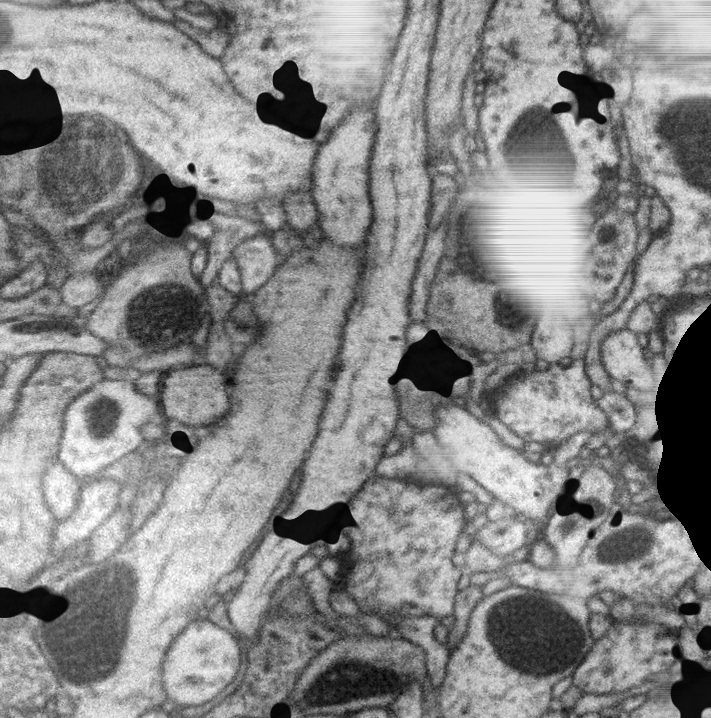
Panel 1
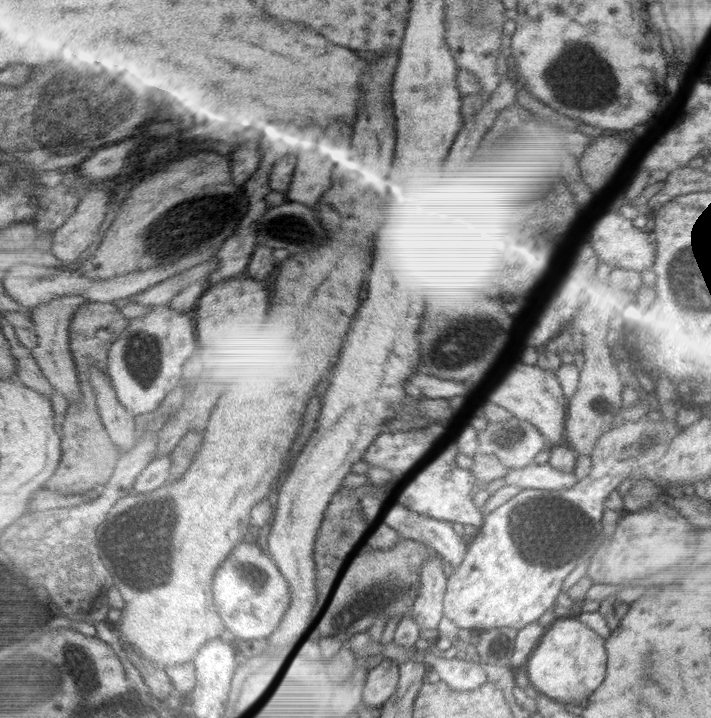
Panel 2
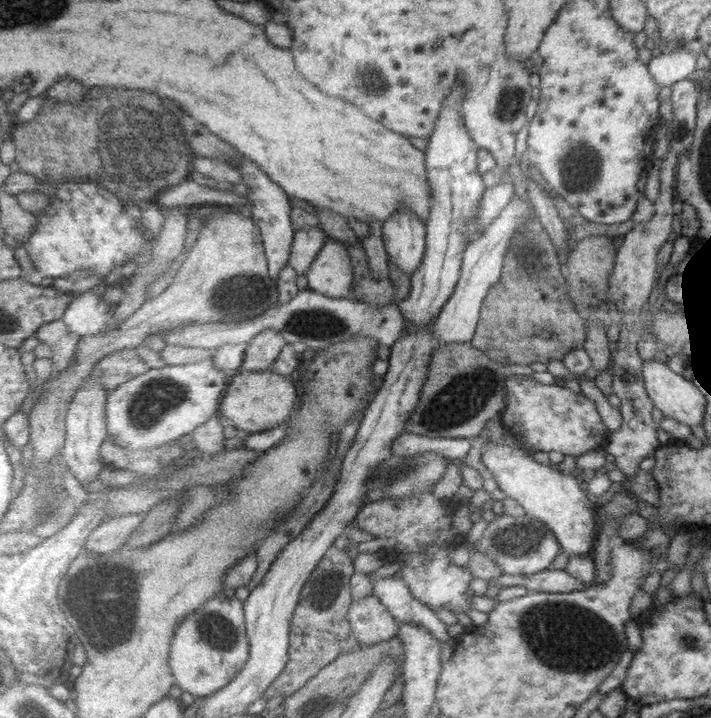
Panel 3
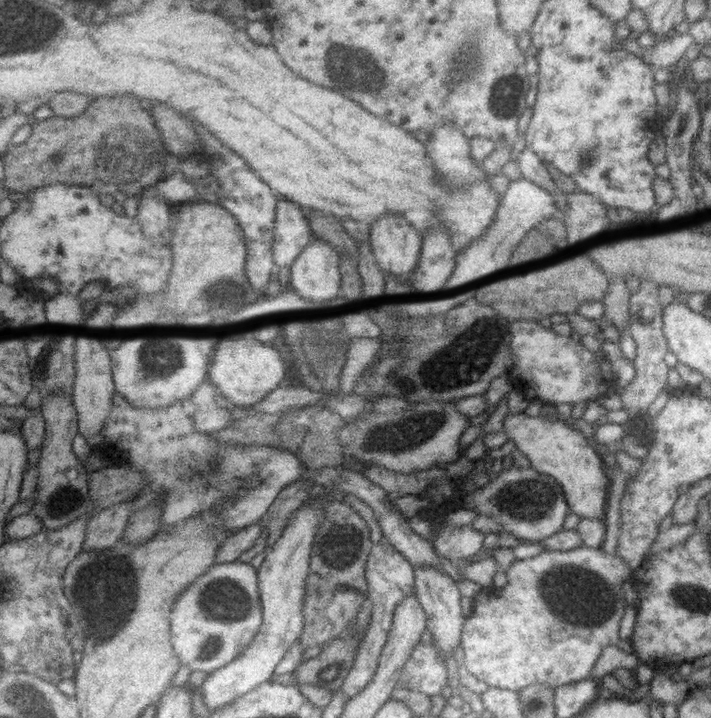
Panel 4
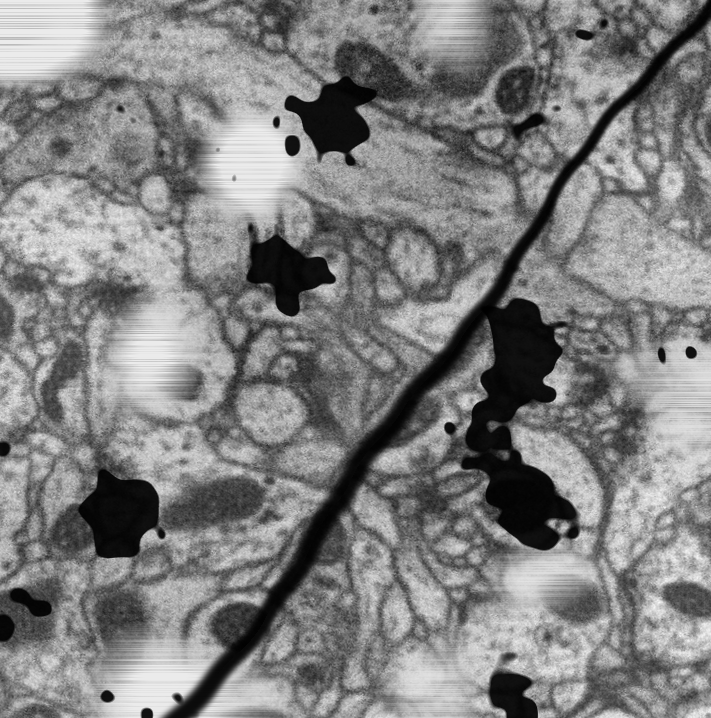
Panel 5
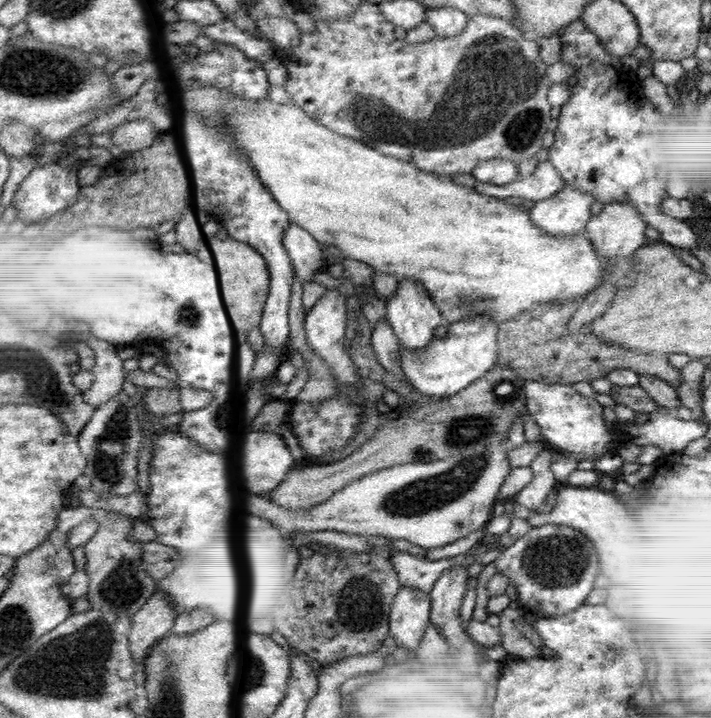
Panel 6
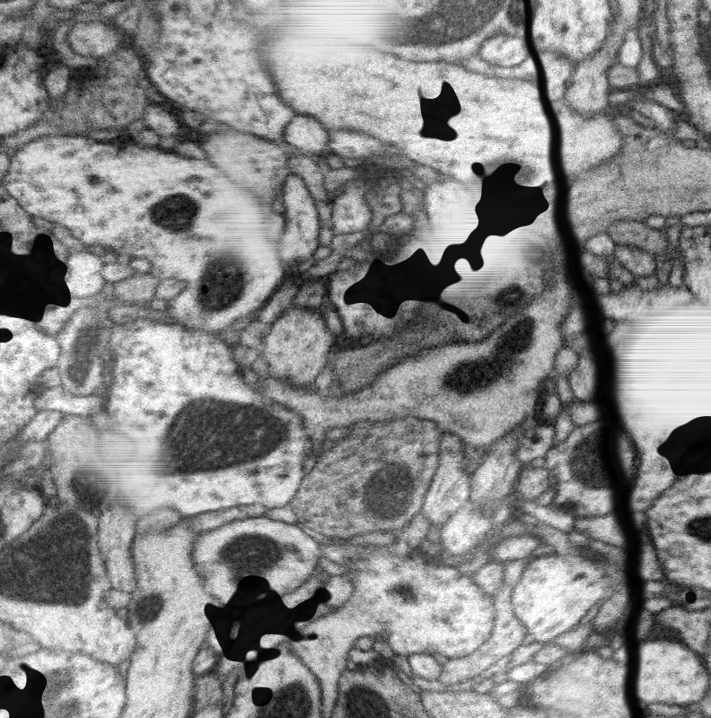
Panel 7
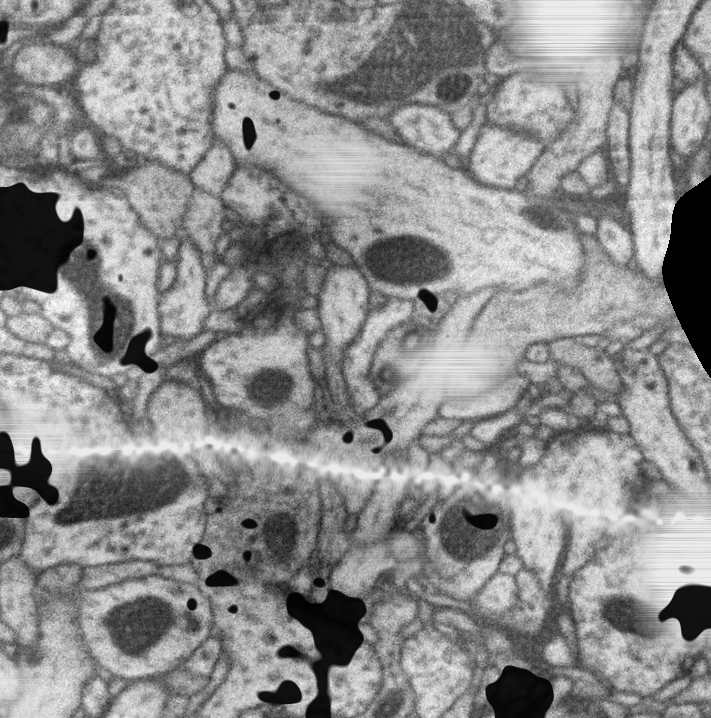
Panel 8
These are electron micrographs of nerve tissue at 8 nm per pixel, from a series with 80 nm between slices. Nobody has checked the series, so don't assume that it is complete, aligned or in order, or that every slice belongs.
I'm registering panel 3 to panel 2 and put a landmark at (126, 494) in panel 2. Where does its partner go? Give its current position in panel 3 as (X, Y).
(87, 543)

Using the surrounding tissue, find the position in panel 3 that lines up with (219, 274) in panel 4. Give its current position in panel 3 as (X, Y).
(238, 275)

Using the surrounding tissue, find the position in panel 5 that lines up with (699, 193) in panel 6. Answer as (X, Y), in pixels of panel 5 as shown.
(664, 143)

